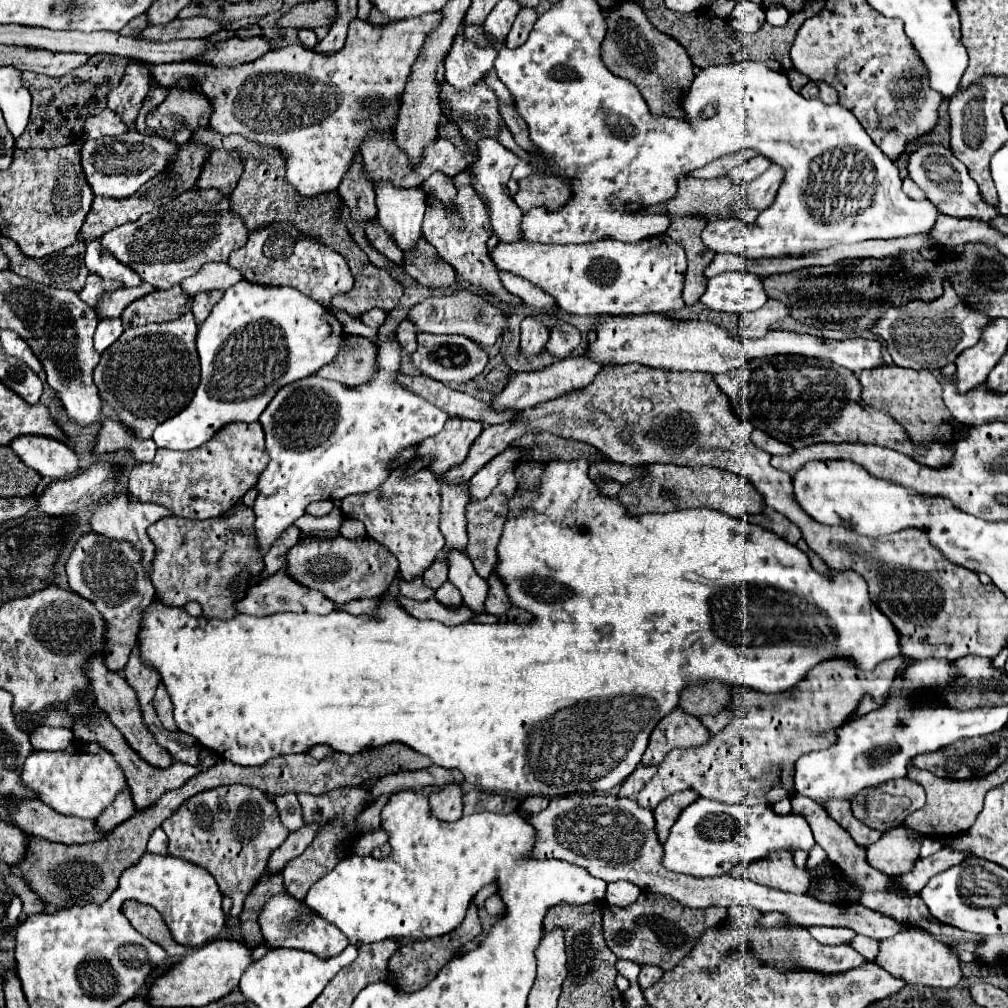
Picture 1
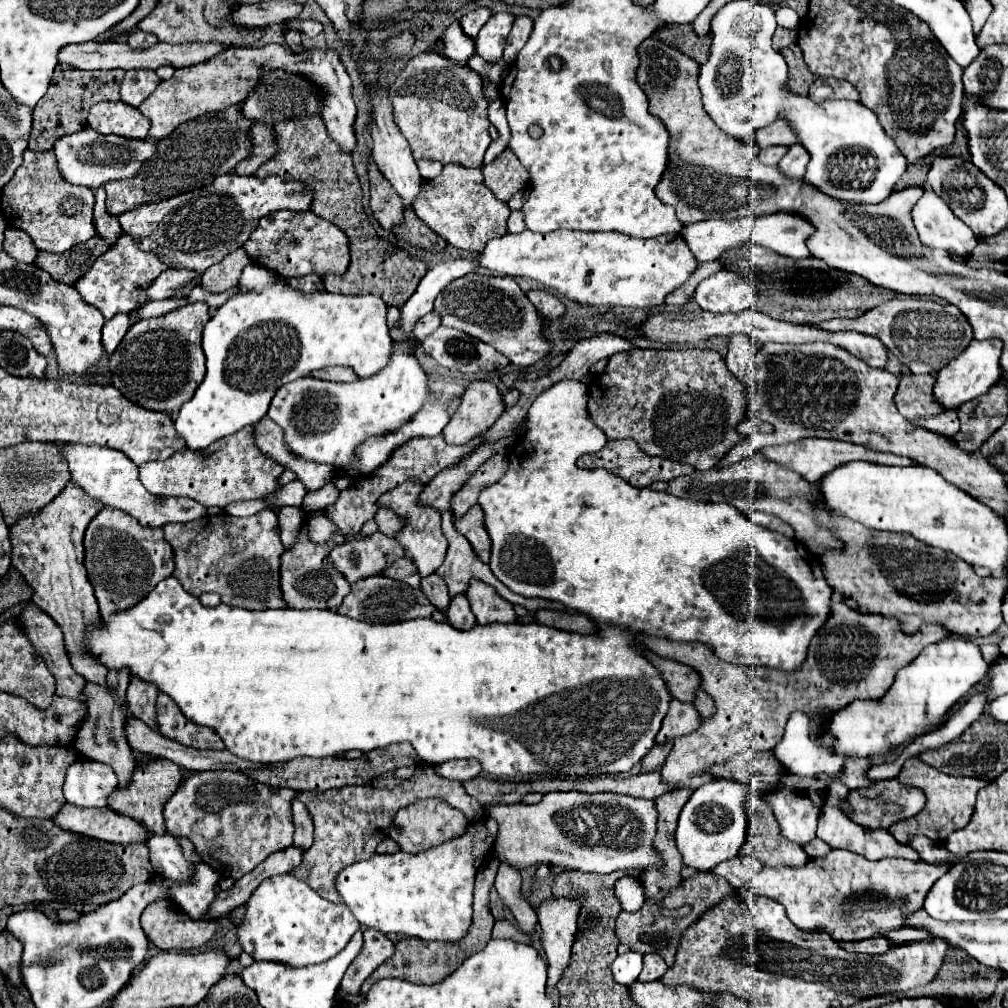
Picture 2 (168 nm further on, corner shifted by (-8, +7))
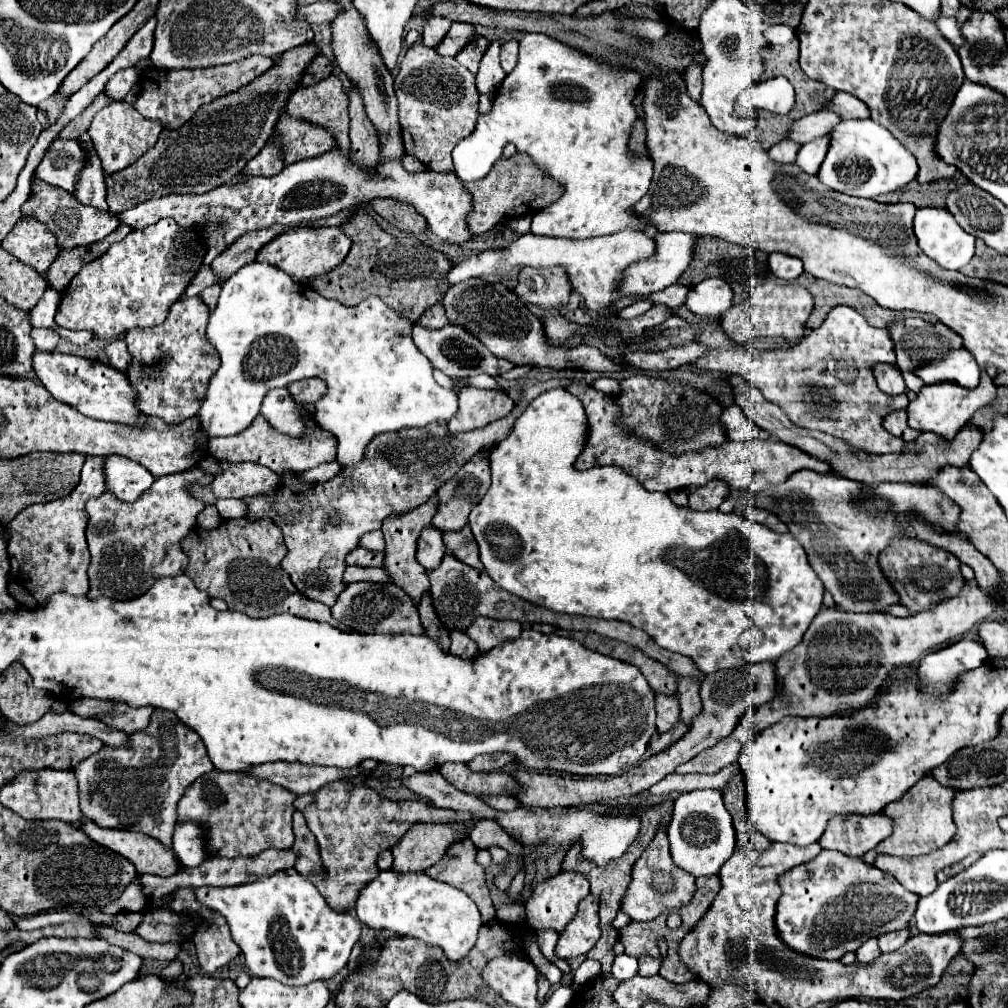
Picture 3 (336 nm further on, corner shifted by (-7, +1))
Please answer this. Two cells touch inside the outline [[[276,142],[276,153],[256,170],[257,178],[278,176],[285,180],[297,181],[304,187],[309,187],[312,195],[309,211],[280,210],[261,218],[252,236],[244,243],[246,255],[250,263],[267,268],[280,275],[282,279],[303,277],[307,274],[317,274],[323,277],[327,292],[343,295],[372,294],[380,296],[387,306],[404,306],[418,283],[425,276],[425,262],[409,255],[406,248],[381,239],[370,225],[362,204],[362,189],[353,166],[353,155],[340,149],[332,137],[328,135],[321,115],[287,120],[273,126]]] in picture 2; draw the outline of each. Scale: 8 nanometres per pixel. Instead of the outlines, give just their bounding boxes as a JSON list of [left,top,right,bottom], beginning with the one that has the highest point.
[[256,115,425,306],[243,210,351,279]]

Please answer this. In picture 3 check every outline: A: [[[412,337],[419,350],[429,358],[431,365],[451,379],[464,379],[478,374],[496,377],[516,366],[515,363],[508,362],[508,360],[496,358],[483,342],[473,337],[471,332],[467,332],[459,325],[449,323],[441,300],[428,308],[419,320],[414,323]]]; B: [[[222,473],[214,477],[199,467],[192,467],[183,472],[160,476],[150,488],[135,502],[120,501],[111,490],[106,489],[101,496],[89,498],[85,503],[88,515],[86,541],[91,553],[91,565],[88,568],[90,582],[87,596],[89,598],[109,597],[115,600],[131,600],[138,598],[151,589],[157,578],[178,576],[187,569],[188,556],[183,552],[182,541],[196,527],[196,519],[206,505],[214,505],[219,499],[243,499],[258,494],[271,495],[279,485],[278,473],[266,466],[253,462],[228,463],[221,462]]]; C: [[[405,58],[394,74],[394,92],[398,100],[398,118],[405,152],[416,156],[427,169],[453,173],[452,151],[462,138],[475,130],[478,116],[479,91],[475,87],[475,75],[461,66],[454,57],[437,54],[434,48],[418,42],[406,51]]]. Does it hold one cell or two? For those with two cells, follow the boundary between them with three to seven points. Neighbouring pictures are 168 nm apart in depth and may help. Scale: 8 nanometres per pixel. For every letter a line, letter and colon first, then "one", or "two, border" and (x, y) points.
A: two, border (416, 323), (428, 328), (438, 328), (448, 323)
B: two, border (214, 478), (204, 485), (192, 484), (189, 487), (189, 491), (205, 505)
C: one

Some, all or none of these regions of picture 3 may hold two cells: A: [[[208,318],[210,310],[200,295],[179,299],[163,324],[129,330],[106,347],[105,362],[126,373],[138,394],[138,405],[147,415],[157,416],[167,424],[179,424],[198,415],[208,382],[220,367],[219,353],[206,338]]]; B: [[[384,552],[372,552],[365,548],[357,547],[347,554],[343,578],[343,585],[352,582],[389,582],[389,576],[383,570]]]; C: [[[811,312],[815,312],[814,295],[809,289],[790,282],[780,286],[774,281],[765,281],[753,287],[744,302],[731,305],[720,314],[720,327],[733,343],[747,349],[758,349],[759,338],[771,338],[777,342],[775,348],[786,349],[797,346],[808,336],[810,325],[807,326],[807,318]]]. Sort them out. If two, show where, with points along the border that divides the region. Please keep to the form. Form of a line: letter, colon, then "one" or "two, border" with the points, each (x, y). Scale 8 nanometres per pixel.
A: two, border (123, 337), (131, 355), (131, 363), (126, 373)
B: two, border (347, 565), (364, 566), (381, 567)
C: one

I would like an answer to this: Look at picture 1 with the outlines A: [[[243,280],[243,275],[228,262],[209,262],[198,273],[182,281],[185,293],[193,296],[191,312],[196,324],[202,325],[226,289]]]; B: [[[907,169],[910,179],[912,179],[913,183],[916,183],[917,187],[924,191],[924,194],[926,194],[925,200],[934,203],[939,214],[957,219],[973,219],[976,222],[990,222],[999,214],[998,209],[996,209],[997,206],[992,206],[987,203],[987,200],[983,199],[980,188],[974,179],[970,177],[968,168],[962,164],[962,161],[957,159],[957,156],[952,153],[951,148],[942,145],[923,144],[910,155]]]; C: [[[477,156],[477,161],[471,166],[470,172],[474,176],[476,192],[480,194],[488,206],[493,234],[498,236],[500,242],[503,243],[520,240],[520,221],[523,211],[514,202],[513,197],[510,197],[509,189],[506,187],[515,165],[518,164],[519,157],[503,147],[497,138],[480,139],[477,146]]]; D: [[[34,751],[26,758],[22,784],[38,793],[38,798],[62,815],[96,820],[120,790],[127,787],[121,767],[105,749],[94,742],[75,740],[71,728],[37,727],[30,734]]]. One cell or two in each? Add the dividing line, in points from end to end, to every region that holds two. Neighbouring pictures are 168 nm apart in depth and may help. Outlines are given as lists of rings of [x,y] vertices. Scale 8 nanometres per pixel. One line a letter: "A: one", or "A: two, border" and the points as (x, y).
A: two, border (225, 291), (221, 289), (204, 290), (192, 295)
B: one
C: one
D: two, border (74, 739), (62, 750), (34, 750)

